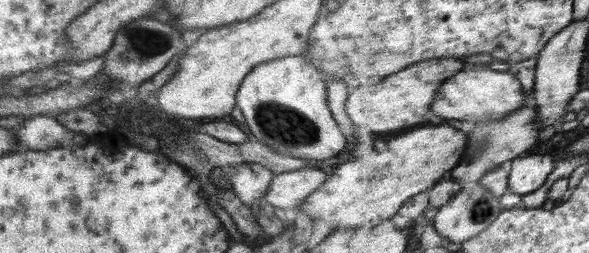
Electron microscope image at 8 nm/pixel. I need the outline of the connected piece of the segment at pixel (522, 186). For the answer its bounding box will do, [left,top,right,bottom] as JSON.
[510,153,559,195]

